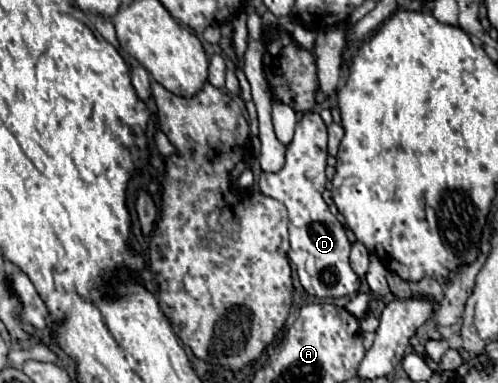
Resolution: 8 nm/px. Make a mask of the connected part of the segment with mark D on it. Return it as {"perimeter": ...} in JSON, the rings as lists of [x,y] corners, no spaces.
{"perimeter":[[[317,111],[305,113],[297,123],[295,137],[287,145],[287,161],[277,173],[263,173],[259,179],[259,191],[281,201],[289,211],[289,259],[295,263],[301,285],[309,295],[319,299],[345,297],[359,289],[361,279],[349,265],[351,245],[339,219],[329,211],[323,201],[325,191],[325,167],[327,167],[327,127]]]}

